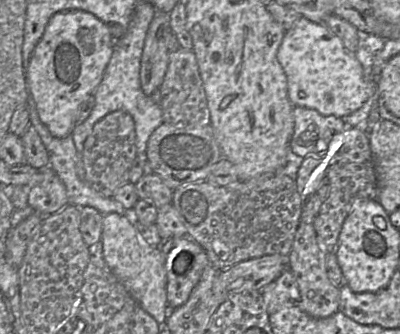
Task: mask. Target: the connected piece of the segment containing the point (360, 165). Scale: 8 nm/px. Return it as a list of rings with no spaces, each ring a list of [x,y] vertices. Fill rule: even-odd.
[[[346,126],[344,131],[331,141],[324,158],[329,160],[326,177],[329,179],[330,189],[312,224],[317,238],[327,251],[335,252],[343,222],[353,205],[363,199],[377,200],[376,174],[367,134],[352,126]]]

